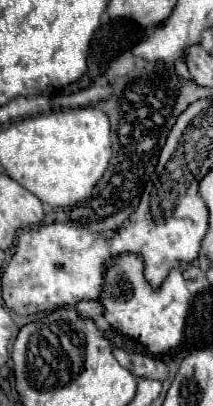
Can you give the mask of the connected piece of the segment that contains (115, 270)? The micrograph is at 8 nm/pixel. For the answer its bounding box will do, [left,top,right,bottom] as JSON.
[99,255,191,355]

